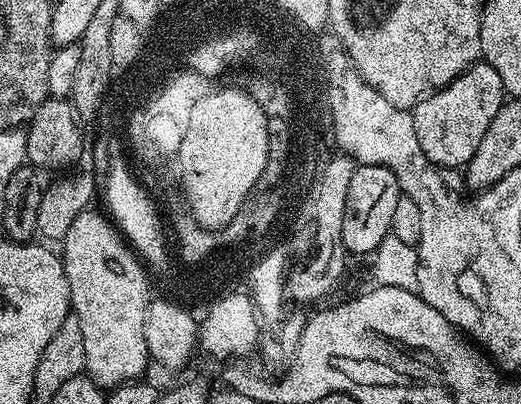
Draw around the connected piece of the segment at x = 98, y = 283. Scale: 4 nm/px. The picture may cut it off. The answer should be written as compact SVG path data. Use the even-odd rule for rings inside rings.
M87 208L76 216L60 242L60 257L70 281L68 301L72 313L80 320L80 333L84 335L85 373L99 386L113 388L145 375L142 373L150 358L142 338L146 285L138 264L135 265L127 253L130 246L119 227L105 213L102 214Z

